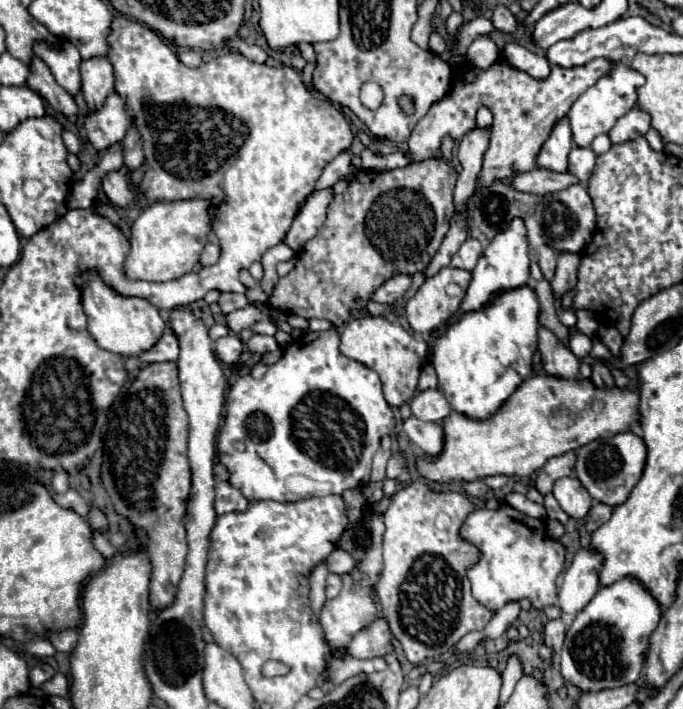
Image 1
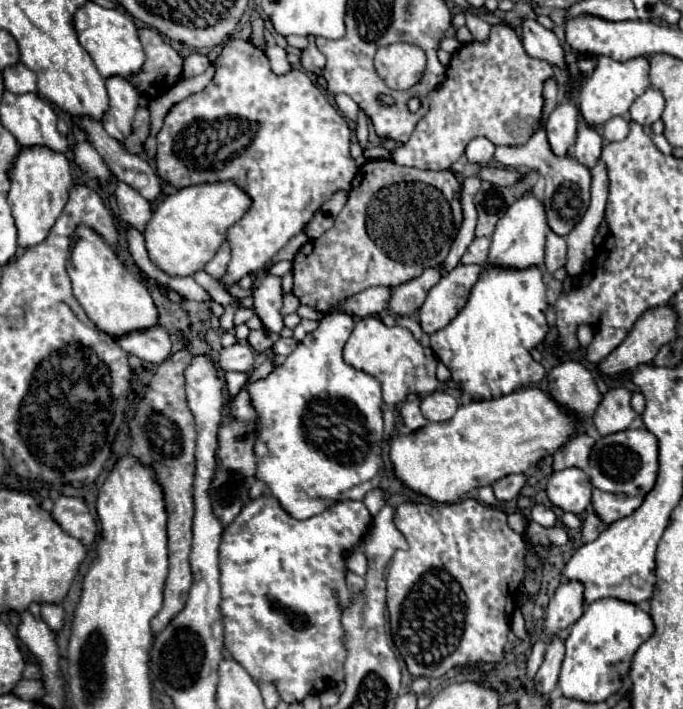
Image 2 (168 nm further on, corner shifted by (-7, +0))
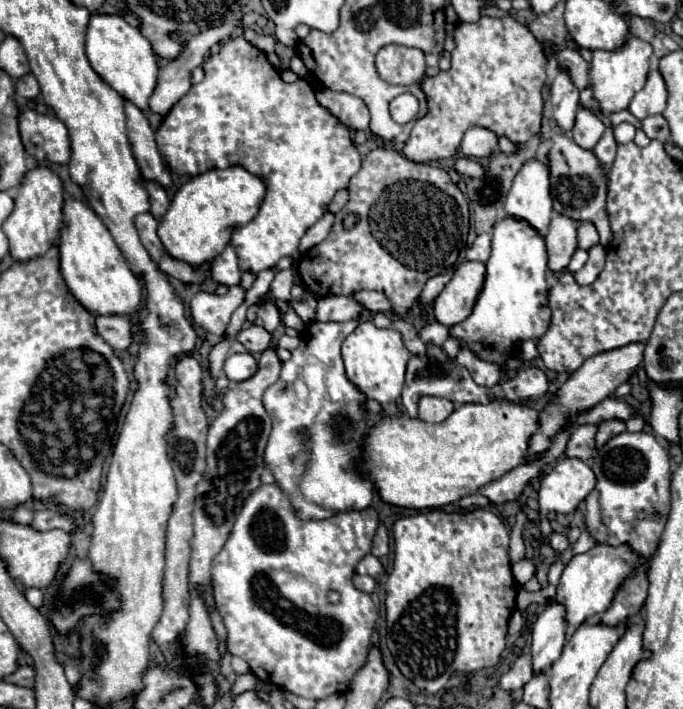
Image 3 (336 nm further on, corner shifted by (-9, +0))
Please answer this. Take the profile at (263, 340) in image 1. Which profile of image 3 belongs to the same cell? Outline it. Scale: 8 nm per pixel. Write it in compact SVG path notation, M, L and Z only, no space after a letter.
M251 325L249 329L243 329L237 335L237 339L245 345L249 353L263 353L271 345L271 333L259 325Z

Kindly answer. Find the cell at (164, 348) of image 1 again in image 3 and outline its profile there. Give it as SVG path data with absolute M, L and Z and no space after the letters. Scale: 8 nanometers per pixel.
M97 317L97 333L115 349L125 351L133 341L133 327L127 317Z

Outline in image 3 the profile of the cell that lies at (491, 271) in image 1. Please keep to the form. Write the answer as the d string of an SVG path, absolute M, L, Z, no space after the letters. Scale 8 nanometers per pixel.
M533 159L517 173L507 195L505 215L527 221L541 237L547 235L553 197L549 195L549 169L545 159Z

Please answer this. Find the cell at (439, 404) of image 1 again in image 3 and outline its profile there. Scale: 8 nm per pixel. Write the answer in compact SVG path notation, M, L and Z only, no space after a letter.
M421 397L419 401L419 419L439 423L453 413L455 405L443 397Z

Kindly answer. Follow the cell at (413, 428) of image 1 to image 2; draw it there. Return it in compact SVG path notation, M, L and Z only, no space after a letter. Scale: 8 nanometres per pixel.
M411 393L411 395L407 397L405 405L401 407L401 417L403 417L405 425L407 425L411 431L415 431L415 429L419 429L419 427L423 427L423 425L427 423L427 421L423 419L421 411L419 411L419 395L417 395L417 393Z

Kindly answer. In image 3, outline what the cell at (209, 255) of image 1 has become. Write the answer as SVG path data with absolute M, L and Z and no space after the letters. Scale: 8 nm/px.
M227 245L223 249L221 255L217 255L211 263L211 279L215 283L223 283L223 285L239 285L241 279L241 271L237 267L237 255L233 251L231 245Z

